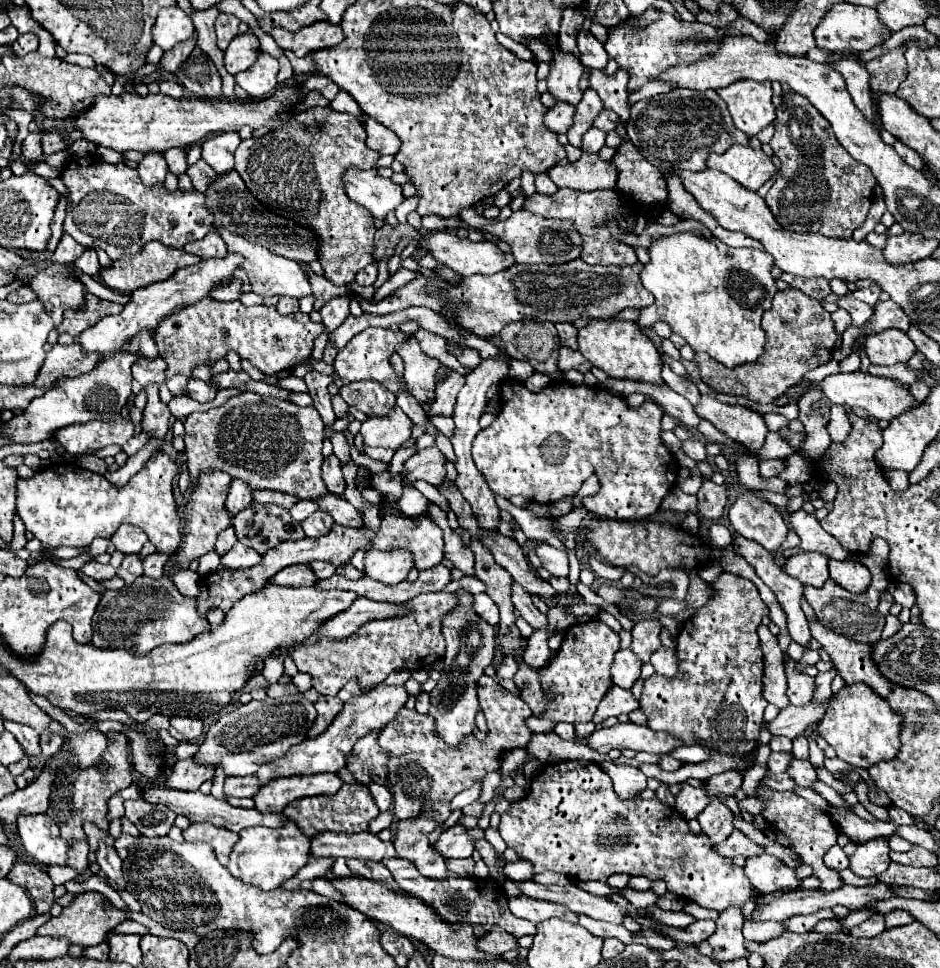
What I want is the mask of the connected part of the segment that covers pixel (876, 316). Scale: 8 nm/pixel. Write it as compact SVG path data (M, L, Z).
M891 300L887 302L877 302L873 306L873 316L871 320L863 326L863 328L855 328L855 326L849 326L845 332L843 332L843 350L835 350L832 353L832 359L837 361L847 358L851 354L851 346L853 346L853 340L857 336L871 336L875 332L883 332L887 328L897 328L897 330L903 330L907 332L911 322L909 318L905 316L905 312Z

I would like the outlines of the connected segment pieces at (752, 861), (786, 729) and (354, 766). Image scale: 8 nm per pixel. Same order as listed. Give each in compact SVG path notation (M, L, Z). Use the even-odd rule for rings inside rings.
M769 854L747 858L745 874L759 894L775 894L777 890L791 892L801 886L795 870Z
M831 700L825 704L807 704L807 706L787 706L779 712L779 716L771 722L765 722L763 726L771 732L771 736L785 736L789 740L795 740L809 724L819 722L829 708Z
M367 734L361 738L353 752L355 756L347 758L347 768L353 772L357 782L371 784L373 776L385 778L385 762L389 762L389 754L377 746L377 734Z

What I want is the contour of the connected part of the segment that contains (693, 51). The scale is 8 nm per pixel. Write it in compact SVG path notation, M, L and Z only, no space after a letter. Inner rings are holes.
M661 12L661 20L653 22L647 28L639 28L637 22L625 20L619 26L609 30L609 40L605 42L605 50L609 54L609 58L617 60L619 68L625 68L629 72L629 92L639 90L645 82L649 82L651 78L655 78L657 74L665 72L667 68L675 66L677 60L685 60L685 62L695 62L701 60L705 56L709 56L709 52L719 48L719 36L717 36L717 28L709 26L709 24L689 24L689 22L679 22L675 20L671 14Z

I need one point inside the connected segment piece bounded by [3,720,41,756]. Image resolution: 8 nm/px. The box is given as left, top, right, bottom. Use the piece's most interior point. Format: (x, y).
(27, 737)

